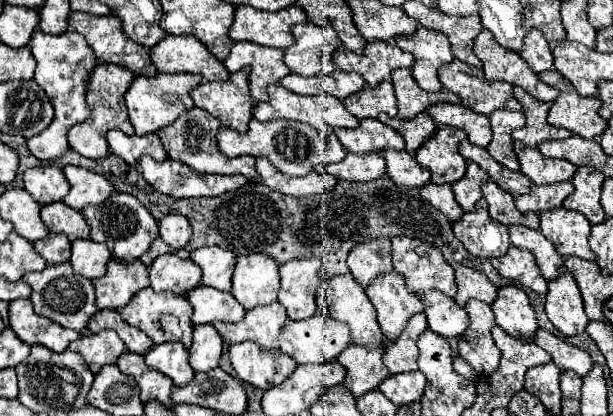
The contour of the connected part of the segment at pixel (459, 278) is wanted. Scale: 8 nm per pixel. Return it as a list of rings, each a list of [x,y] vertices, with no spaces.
[[[450,263],[450,265],[456,273],[456,285],[458,285],[458,293],[454,299],[460,307],[464,307],[468,299],[478,299],[482,303],[492,303],[496,299],[498,289],[488,281],[484,273],[464,267],[460,263]]]

